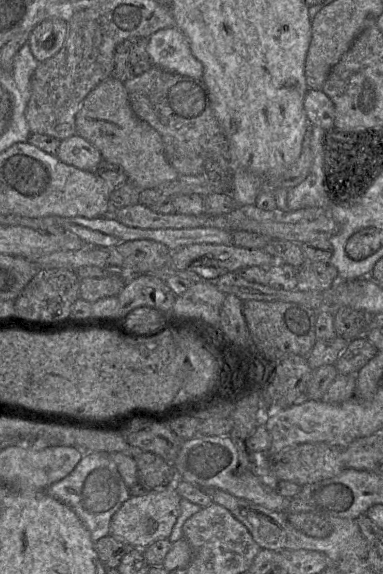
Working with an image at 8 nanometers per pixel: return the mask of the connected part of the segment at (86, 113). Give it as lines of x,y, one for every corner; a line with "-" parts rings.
111,76
100,82
82,102
76,114
76,134
95,146
104,162
121,166
128,181
140,190
155,189
180,176
165,156
159,133
135,115
125,84

